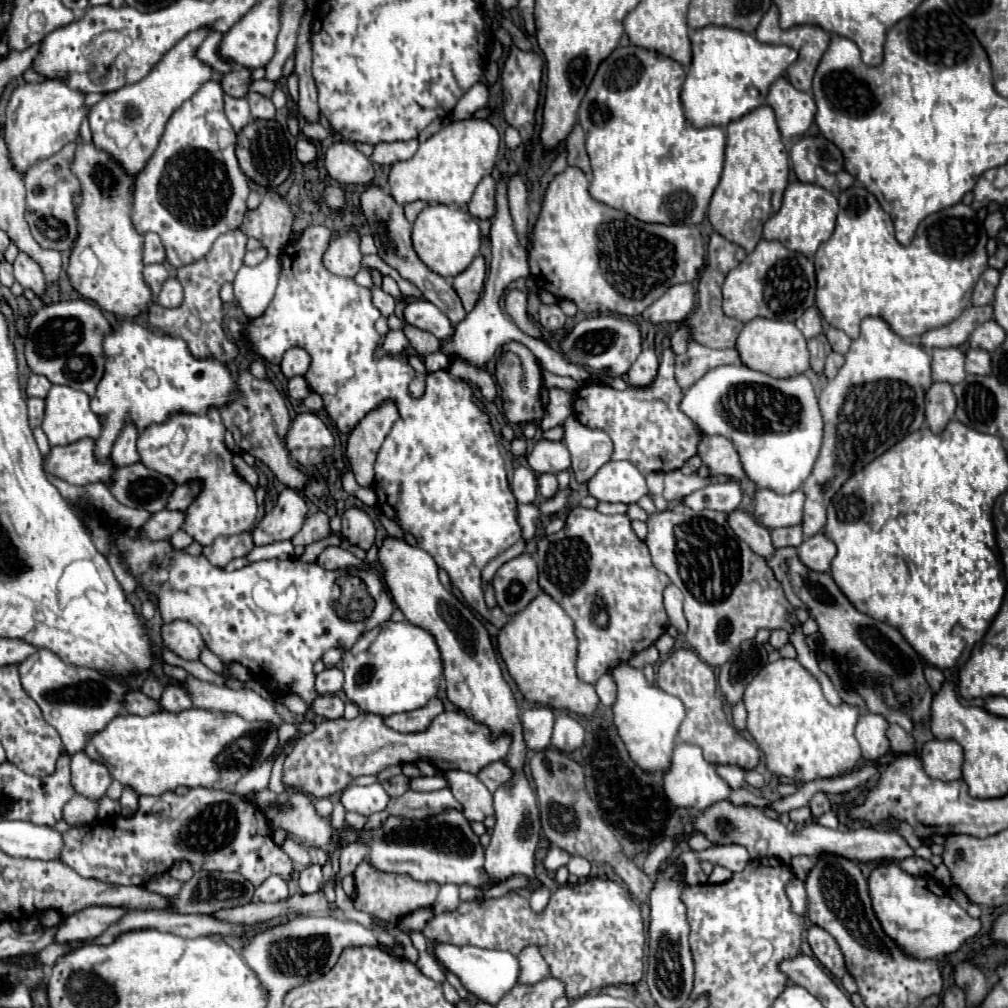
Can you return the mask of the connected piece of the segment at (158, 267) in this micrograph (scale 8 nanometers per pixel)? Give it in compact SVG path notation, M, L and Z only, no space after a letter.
M154 263L154 265L146 265L144 267L144 279L150 285L150 289L154 291L154 295L162 289L164 281L168 279L168 275L170 273L168 273L166 265L162 265L162 263Z

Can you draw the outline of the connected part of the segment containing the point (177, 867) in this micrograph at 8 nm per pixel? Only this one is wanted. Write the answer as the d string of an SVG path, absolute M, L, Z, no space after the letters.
M176 861L176 863L170 867L168 873L170 873L174 879L178 879L178 881L188 881L188 879L194 875L194 871L192 871L192 867L190 867L188 861Z

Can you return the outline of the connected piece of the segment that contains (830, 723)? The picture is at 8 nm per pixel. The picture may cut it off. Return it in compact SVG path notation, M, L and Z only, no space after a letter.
M778 659L762 667L762 671L754 677L754 681L744 691L744 705L748 711L748 731L762 749L766 757L766 767L782 777L798 779L802 783L826 777L838 777L856 767L860 763L860 745L854 737L854 727L860 717L860 707L856 705L832 705L822 693L816 677L800 665L798 659Z

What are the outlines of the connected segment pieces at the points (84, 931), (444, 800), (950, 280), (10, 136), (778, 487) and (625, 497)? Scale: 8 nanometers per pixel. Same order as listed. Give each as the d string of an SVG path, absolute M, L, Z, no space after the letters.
M88 907L74 915L66 917L62 931L58 931L58 943L62 941L78 941L78 939L92 939L98 937L108 925L116 923L126 909L114 907Z
M448 787L440 791L430 791L430 793L418 793L418 791L408 789L404 795L390 799L384 811L370 815L364 825L364 831L380 827L384 819L390 815L402 817L402 819L428 819L446 809L460 809L460 803L454 799Z
M852 185L850 189L842 191L838 201L840 211L836 229L814 255L818 275L816 307L832 327L842 329L850 339L856 339L860 333L860 321L864 317L882 317L890 323L890 327L894 327L894 331L898 331L898 335L914 339L928 329L952 323L970 305L972 289L980 273L988 267L988 235L970 205L956 203L938 213L932 213L920 223L914 241L904 247L894 237L894 225L888 213L882 211L876 197L862 185Z
M46 77L46 81L42 83L24 83L12 91L12 97L6 107L4 129L6 129L6 143L10 147L10 159L14 167L18 167L18 171L26 173L26 167L32 167L38 159L48 159L50 155L58 153L66 143L78 139L80 123L90 113L90 107L84 103L84 99L86 93L68 87L68 83L58 77Z
M742 363L722 365L686 389L680 407L702 433L724 435L734 441L748 479L776 493L800 489L820 453L824 423L806 375L774 379Z
M606 461L588 481L588 493L596 501L636 503L648 493L642 473L626 461Z

